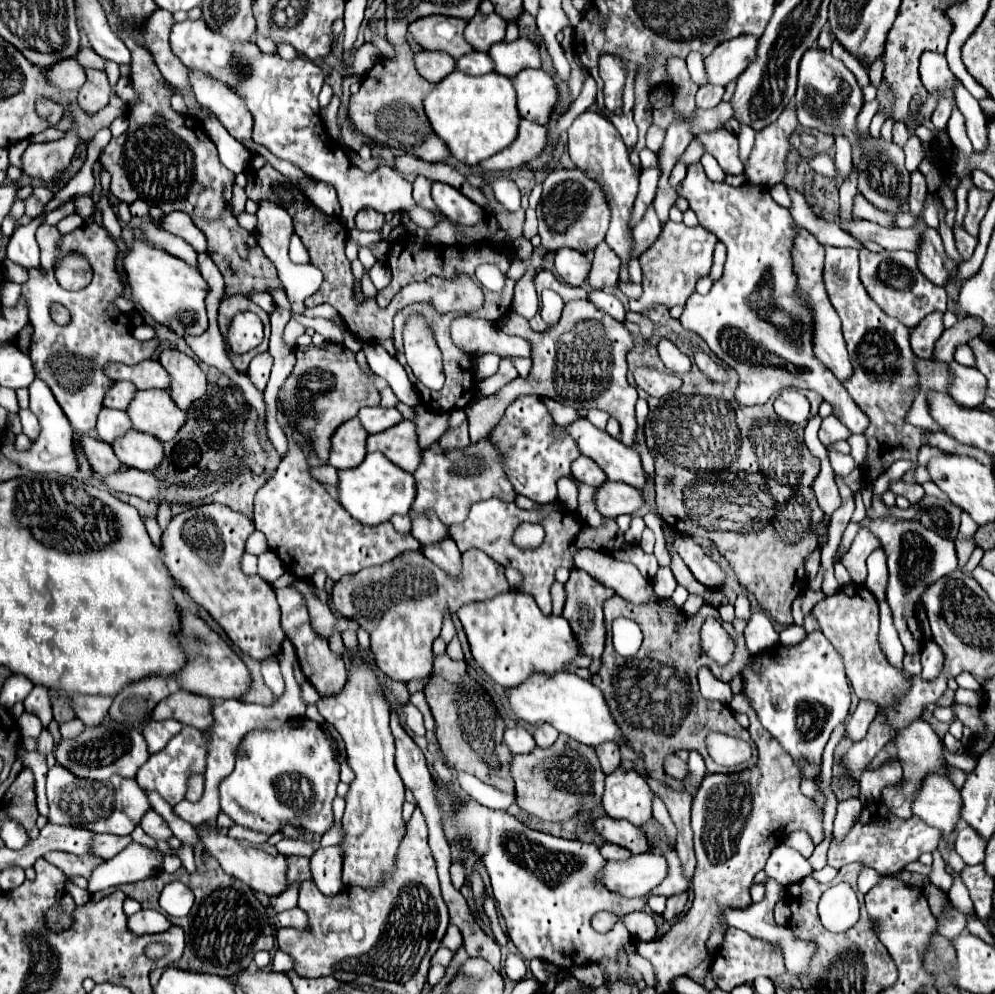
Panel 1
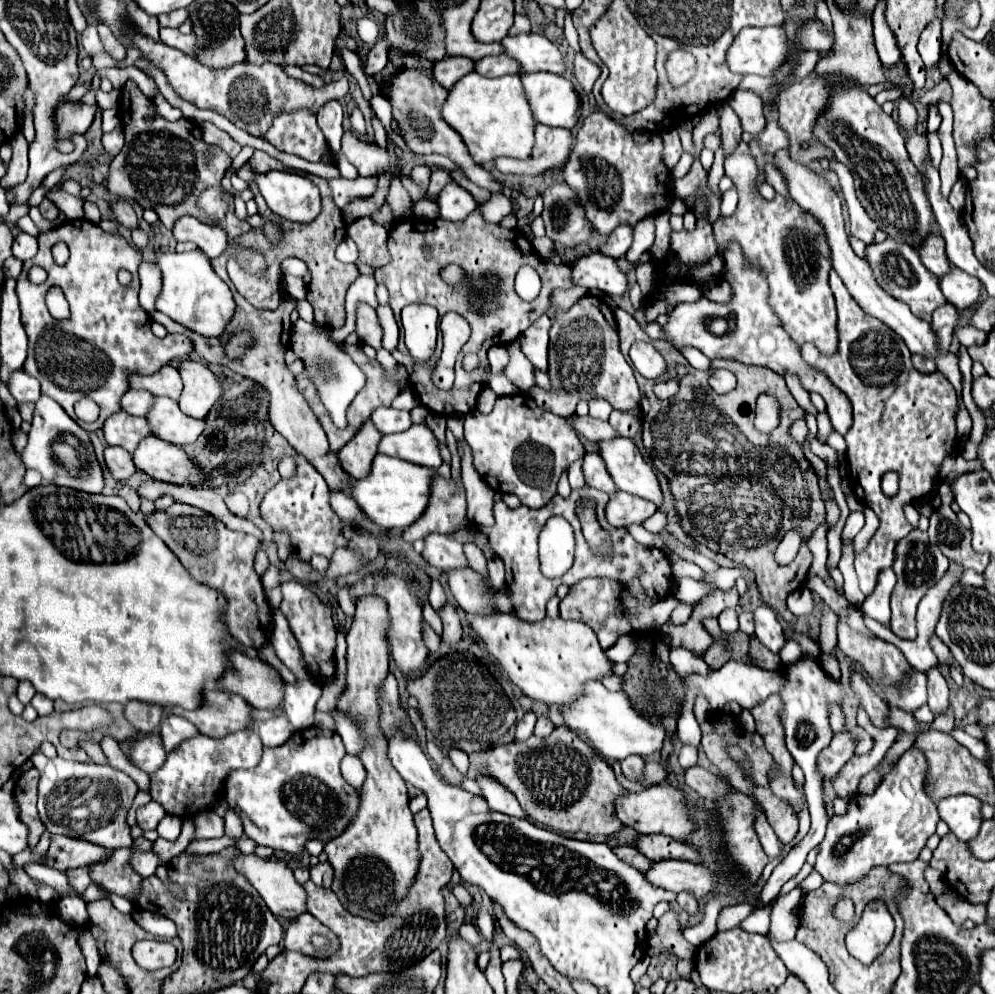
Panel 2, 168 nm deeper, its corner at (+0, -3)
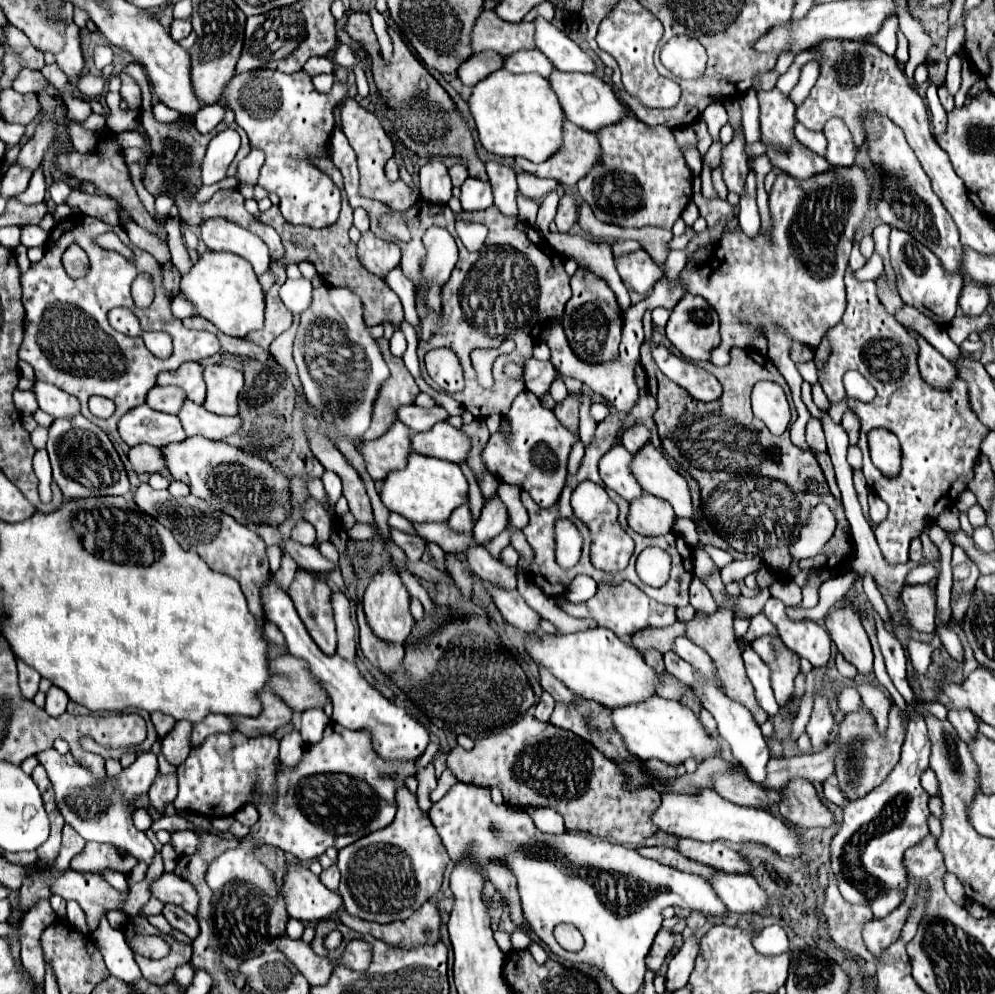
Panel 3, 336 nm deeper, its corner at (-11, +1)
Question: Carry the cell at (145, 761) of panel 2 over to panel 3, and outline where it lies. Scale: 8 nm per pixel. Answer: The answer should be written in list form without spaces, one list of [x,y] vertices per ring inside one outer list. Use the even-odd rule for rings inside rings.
[[[179,720],[175,728],[161,742],[161,752],[173,766],[183,764],[191,748],[193,746],[191,746],[191,722],[189,720]]]

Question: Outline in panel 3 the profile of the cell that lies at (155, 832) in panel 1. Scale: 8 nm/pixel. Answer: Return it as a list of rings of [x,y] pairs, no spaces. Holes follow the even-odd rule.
[[[157,774],[153,786],[149,788],[149,798],[153,806],[163,812],[165,802],[175,800],[177,796],[177,776],[175,774]]]

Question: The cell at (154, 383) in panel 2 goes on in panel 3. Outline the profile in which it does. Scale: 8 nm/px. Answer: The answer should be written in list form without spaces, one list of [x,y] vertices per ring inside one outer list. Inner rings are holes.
[[[185,362],[181,368],[173,372],[161,372],[157,378],[159,386],[175,384],[187,392],[187,398],[195,404],[203,404],[205,400],[205,380],[203,380],[203,366],[199,362]]]

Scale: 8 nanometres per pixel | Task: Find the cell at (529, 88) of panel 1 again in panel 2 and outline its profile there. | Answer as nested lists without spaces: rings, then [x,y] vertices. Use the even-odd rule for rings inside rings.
[[[550,72],[522,74],[522,86],[538,124],[572,128],[578,122],[578,94],[572,82]]]

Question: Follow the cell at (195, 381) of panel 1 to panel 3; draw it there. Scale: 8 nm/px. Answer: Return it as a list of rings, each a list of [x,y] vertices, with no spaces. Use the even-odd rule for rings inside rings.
[[[207,366],[203,372],[207,382],[205,408],[221,416],[237,416],[237,400],[243,388],[243,372],[231,366]]]

